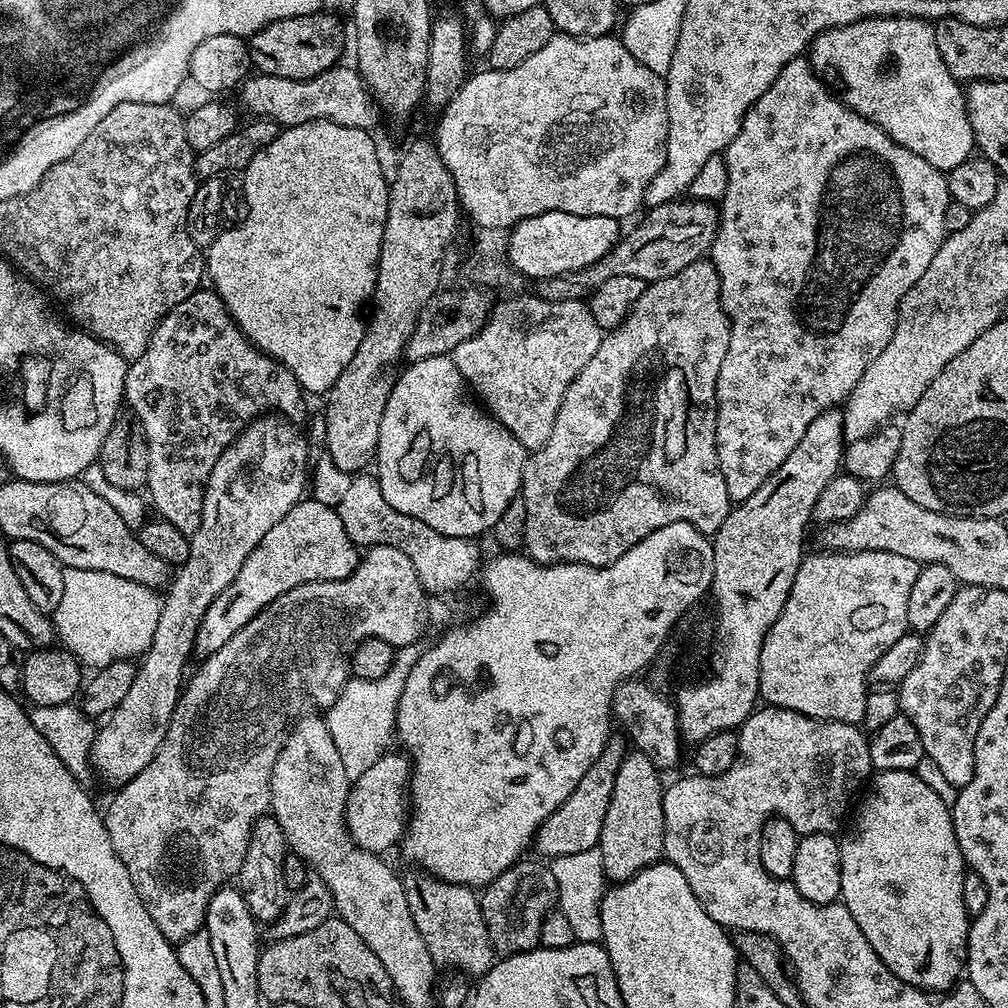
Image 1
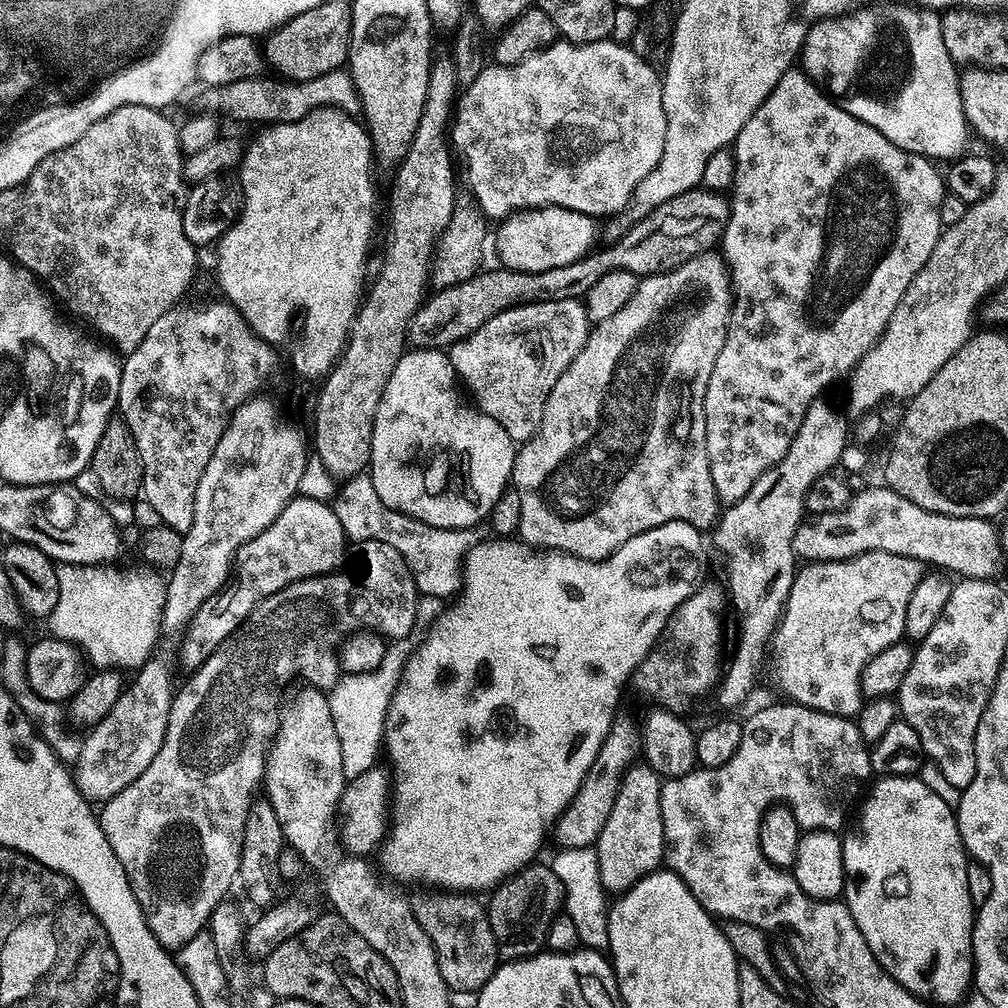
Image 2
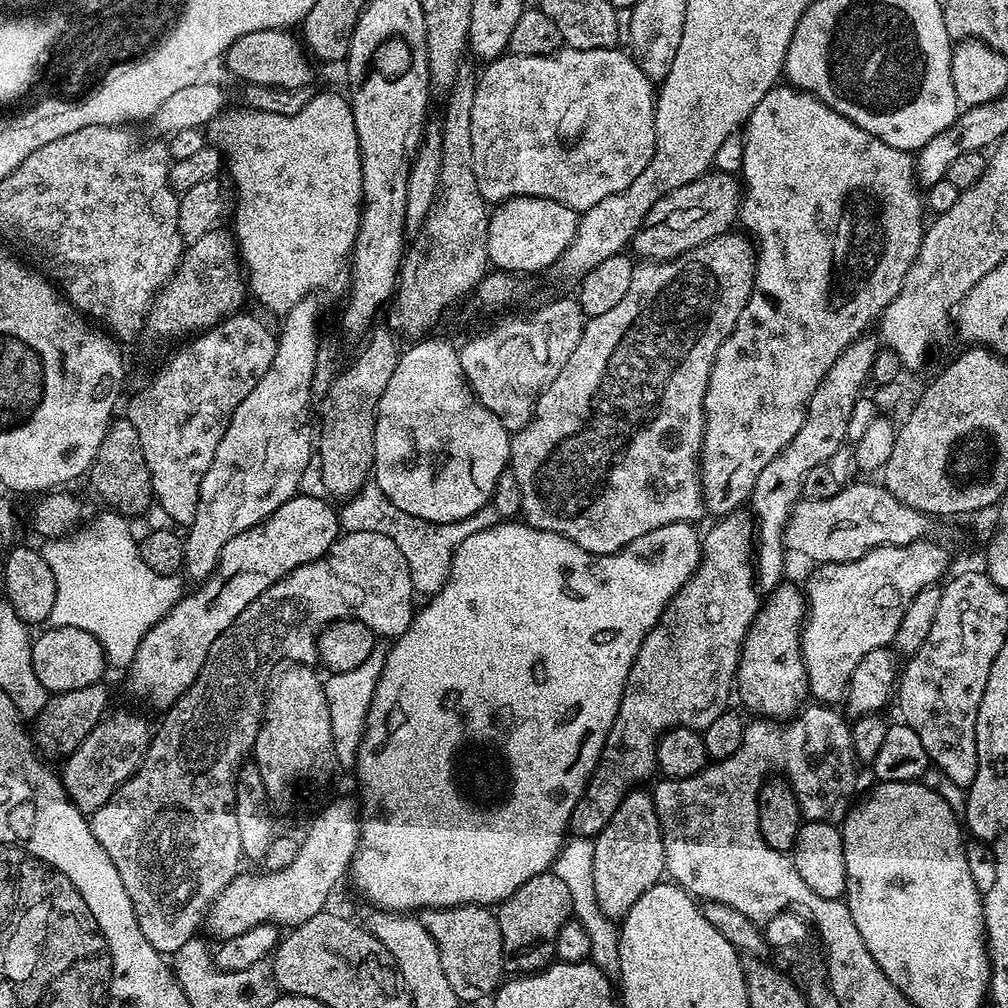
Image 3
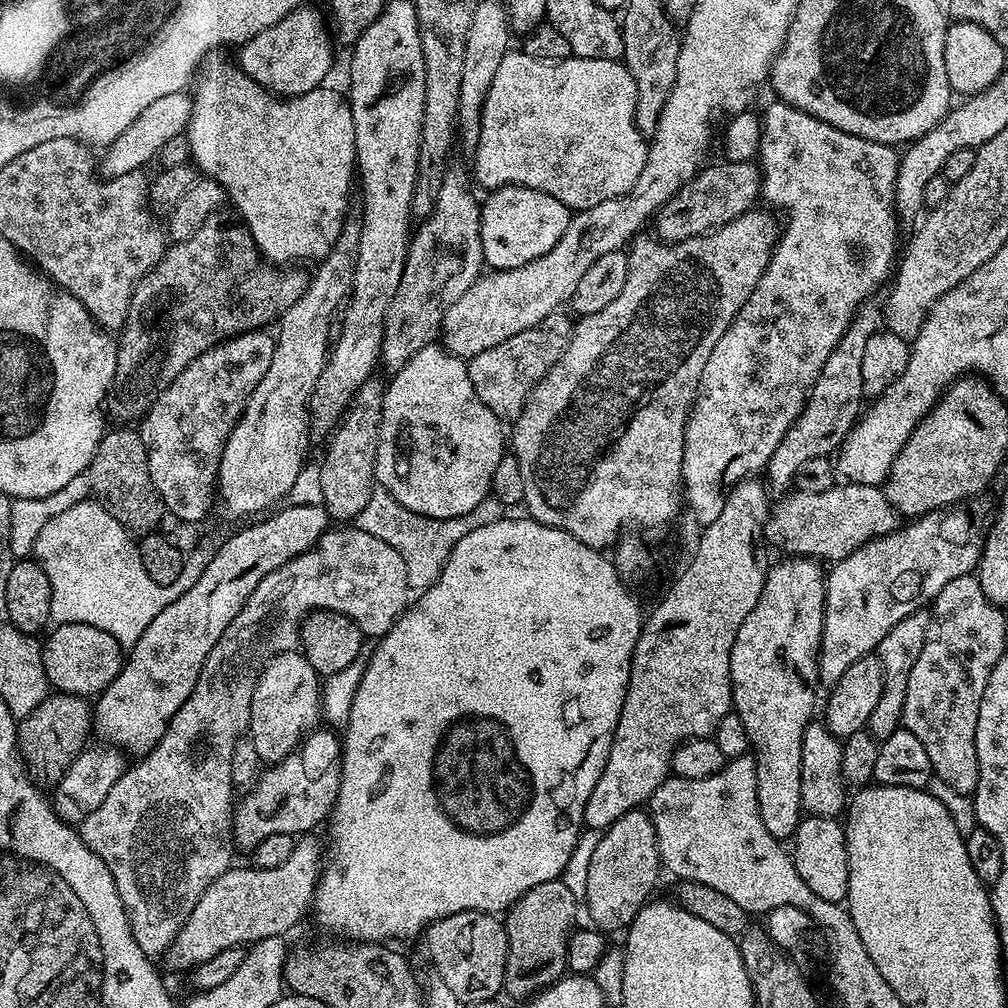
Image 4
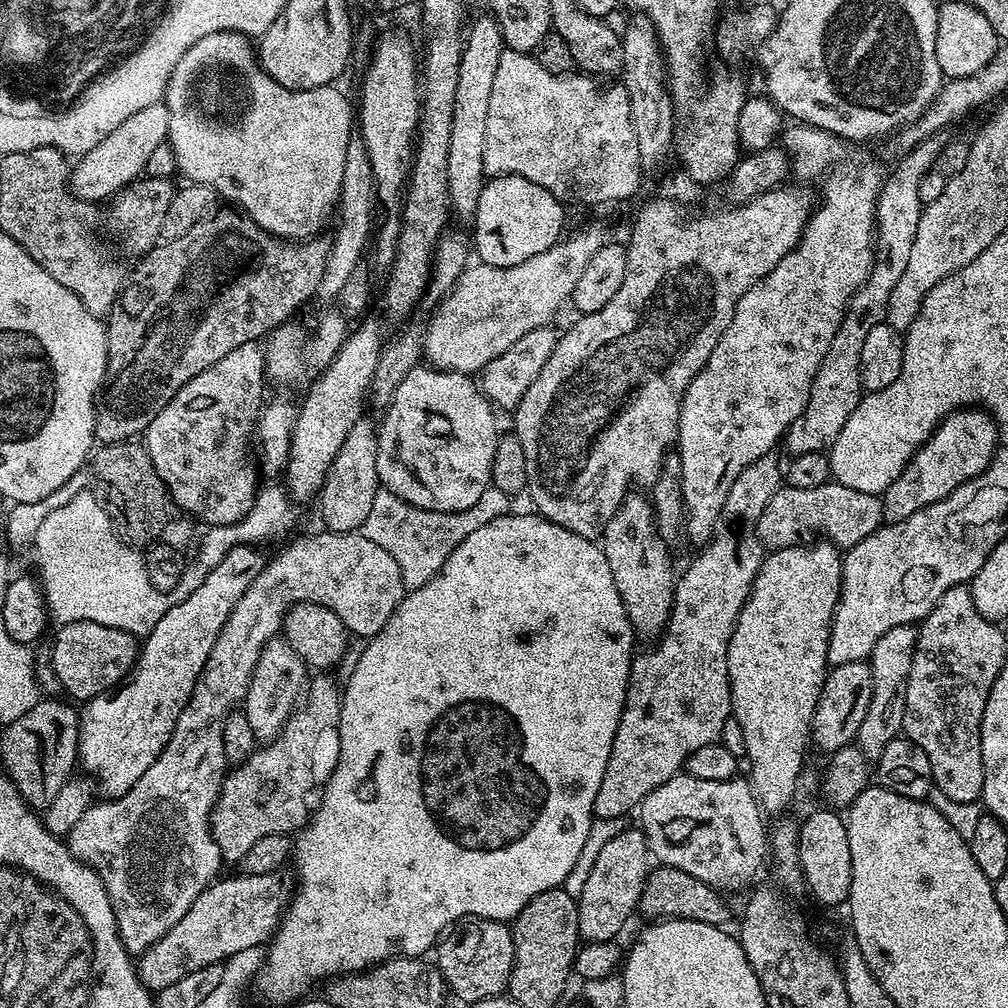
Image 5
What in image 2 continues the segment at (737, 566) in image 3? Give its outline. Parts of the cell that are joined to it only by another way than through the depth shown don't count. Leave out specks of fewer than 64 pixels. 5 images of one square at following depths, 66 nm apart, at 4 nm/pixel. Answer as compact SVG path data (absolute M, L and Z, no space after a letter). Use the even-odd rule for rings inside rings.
M705 582L697 588L694 594L690 594L690 598L686 598L686 602L682 602L675 610L674 614L668 620L668 624L664 628L664 634L660 637L659 640L656 642L656 647L651 648L648 651L648 656L645 658L642 663L638 665L636 671L632 674L632 679L630 681L631 687L634 689L637 688L638 691L641 692L642 695L645 696L648 700L653 700L651 703L653 705L659 706L661 708L668 709L669 712L675 712L677 714L684 714L687 713L687 708L691 706L692 703L695 702L699 696L704 696L707 694L708 691L715 689L717 685L719 685L722 679L722 665L725 663L726 660L726 652L724 656L724 611L729 611L730 604L729 601L726 599L726 592L723 587L720 588L716 584L711 584L711 582ZM624 714L617 715L578 794L574 794L566 810L555 822L554 836L556 832L557 838L560 839L558 842L560 848L591 848L595 845L597 838L600 837L602 826L606 826L606 818L610 818L610 810L614 810L614 798L620 785L620 779L633 761L641 755L641 752L642 732L638 724Z

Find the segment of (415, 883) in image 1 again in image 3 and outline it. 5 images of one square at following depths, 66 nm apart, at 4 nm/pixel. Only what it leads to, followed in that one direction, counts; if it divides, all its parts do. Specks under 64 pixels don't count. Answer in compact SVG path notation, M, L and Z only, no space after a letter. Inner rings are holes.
M459 904L457 908L425 908L419 913L418 919L422 926L426 926L430 938L434 938L438 946L442 971L446 973L446 982L450 982L450 990L454 990L457 1001L484 999L487 1001L500 987L502 977L505 975L503 972L506 972L502 934L498 930L495 911L491 907L479 904Z

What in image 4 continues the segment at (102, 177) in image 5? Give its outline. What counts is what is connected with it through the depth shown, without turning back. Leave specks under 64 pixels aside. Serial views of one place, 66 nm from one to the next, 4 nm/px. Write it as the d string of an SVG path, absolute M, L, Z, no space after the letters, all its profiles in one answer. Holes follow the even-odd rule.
M187 91L166 94L166 98L158 98L118 138L114 138L112 143L103 149L104 160L102 156L102 172L105 177L121 176L131 172L139 172L145 166L157 159L162 150L162 146L169 138L185 135L188 123L192 117L192 97Z

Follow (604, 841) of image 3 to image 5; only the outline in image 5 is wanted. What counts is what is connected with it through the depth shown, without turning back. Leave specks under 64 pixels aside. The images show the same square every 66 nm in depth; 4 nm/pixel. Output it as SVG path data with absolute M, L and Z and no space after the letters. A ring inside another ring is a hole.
M628 826L621 827L618 834L614 834L614 838L610 838L610 842L606 842L606 846L602 846L601 852L598 854L598 859L594 861L594 866L590 870L590 875L586 877L586 886L582 886L582 894L577 899L576 905L578 906L578 926L580 927L580 938L581 941L593 944L594 942L606 942L607 940L616 940L619 937L619 932L623 930L628 924L628 919L631 918L632 912L634 913L639 909L640 899L642 898L642 890L644 889L644 883L648 877L650 871L650 853L648 850L648 841L644 838L644 833L639 827L633 826L633 828L628 828Z

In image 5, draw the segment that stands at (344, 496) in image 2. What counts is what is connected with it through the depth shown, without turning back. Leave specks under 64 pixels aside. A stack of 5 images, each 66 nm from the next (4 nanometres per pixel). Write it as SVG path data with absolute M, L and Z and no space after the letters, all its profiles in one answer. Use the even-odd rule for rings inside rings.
M489 486L470 506L461 512L435 512L434 510L422 510L418 506L410 506L402 498L398 498L393 492L381 490L374 494L374 503L370 505L370 514L359 526L359 532L370 542L382 546L382 550L390 553L390 558L398 562L398 570L402 570L402 582L408 592L418 590L430 582L442 570L446 558L462 542L462 538L474 534L478 526L486 526L486 522L494 522L494 518L509 515L510 497L502 494L502 490Z

